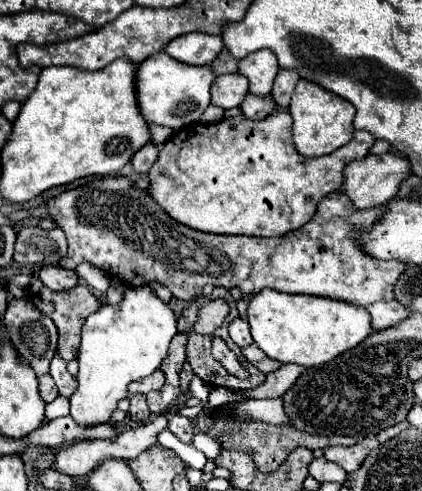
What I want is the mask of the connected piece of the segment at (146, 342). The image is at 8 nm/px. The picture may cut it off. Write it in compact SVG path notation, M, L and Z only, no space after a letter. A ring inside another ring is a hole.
M149 286L131 288L119 304L103 304L93 312L81 334L77 390L71 396L71 418L83 428L107 424L119 400L127 398L127 384L141 380L159 368L171 338L177 334L173 310L161 302Z

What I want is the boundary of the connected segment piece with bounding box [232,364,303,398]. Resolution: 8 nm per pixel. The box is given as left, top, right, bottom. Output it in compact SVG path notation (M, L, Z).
M283 364L279 370L267 374L267 380L261 386L253 390L232 390L251 398L279 398L293 386L293 382L299 378L301 372L303 366L299 364Z

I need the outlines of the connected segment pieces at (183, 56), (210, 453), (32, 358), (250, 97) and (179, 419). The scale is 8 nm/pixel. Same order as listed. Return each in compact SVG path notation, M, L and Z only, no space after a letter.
M183 34L165 46L165 52L179 62L205 66L211 64L223 50L223 38L211 34Z
M197 434L195 440L193 440L193 446L195 446L197 450L201 450L201 452L207 456L207 460L215 460L215 458L219 458L219 454L221 454L221 444L215 442L215 440L213 440L211 436L207 436L207 434Z
M13 298L9 300L7 306L7 314L5 314L5 328L9 332L11 344L15 346L15 350L29 362L29 366L33 368L37 378L47 378L49 376L49 362L57 350L57 328L53 324L51 318L43 316L37 306L33 306L29 300L21 298Z
M247 94L241 104L243 114L251 120L263 120L271 112L275 112L275 108L277 108L277 104L271 96L255 96L255 94Z
M167 414L169 416L169 430L185 444L191 444L193 436L195 436L195 428L193 428L193 422L185 416L179 416L179 414Z

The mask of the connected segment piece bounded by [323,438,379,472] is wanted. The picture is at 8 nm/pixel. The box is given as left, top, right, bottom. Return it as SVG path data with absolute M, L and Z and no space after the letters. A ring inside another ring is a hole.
M363 438L355 446L329 446L323 450L323 454L327 460L337 462L347 472L355 472L363 464L367 454L377 446L379 442L375 438Z

